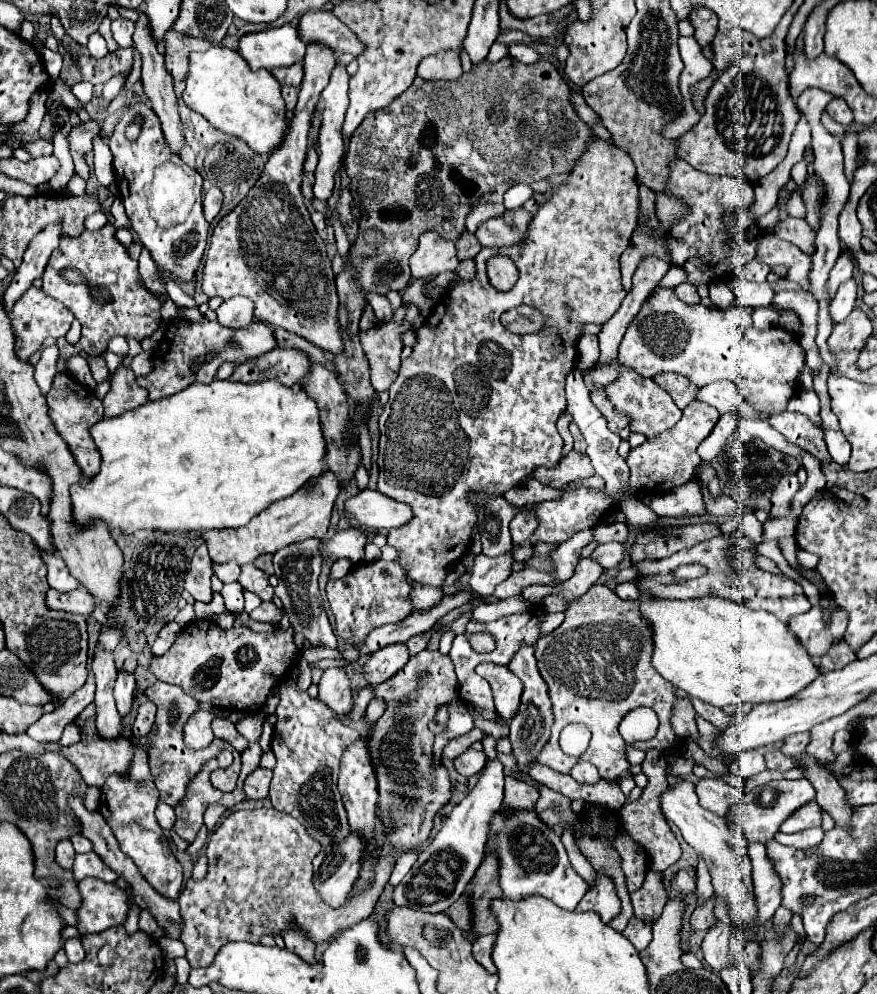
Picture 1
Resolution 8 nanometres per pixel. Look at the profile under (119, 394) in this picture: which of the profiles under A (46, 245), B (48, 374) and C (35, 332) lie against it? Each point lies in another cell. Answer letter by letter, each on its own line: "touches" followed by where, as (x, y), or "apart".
A: apart
B: apart
C: apart

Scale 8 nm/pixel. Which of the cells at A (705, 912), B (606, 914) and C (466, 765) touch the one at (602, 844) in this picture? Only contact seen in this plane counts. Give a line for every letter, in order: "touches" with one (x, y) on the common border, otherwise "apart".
A: apart
B: touches (616, 892)
C: apart

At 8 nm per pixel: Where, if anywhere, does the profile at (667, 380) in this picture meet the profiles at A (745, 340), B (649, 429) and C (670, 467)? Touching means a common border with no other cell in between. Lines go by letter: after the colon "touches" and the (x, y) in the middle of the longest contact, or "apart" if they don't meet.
A: touches (678, 373)
B: touches (666, 393)
C: touches (689, 403)

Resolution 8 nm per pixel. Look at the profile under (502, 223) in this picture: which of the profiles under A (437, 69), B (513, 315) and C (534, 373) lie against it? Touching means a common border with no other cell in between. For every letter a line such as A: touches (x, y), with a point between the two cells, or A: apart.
A: apart
B: apart
C: touches (517, 243)

